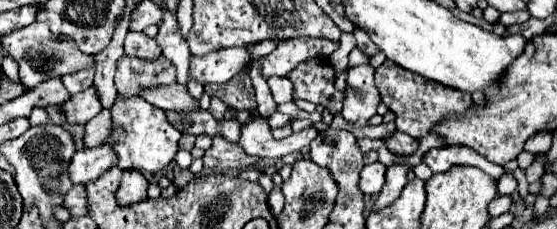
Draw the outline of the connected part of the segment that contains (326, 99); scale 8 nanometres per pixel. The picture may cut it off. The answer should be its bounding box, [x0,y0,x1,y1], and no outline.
[287,59,343,115]

